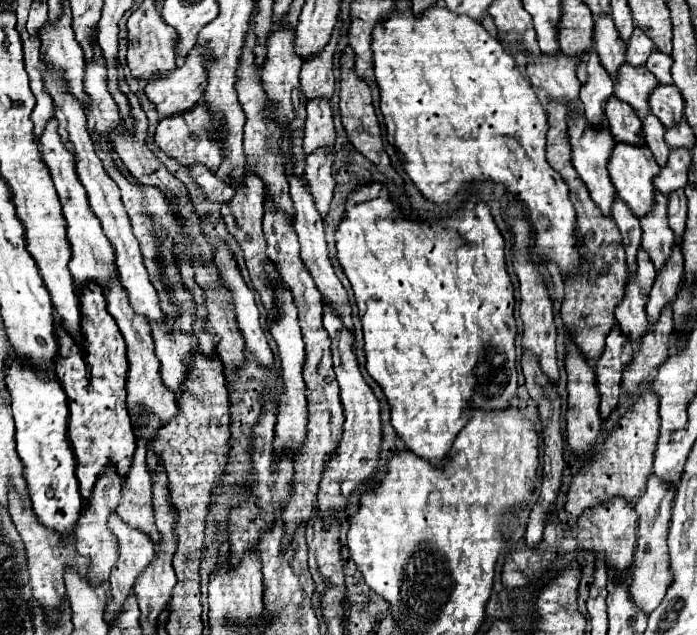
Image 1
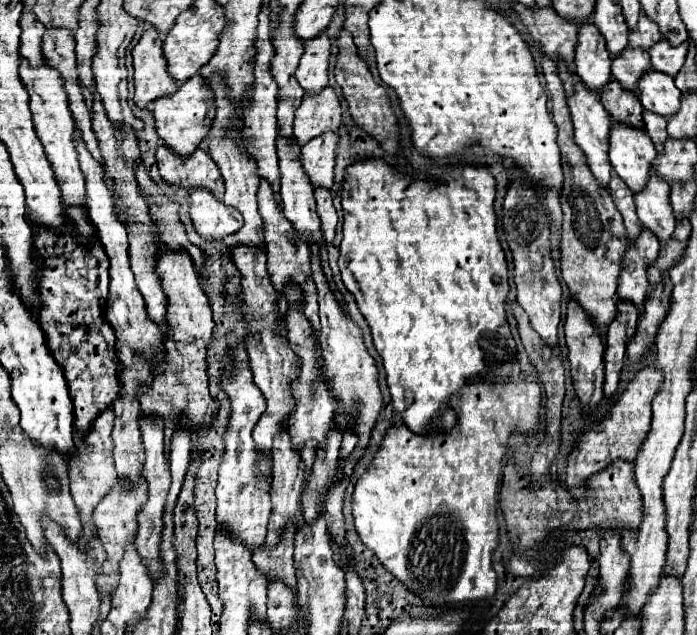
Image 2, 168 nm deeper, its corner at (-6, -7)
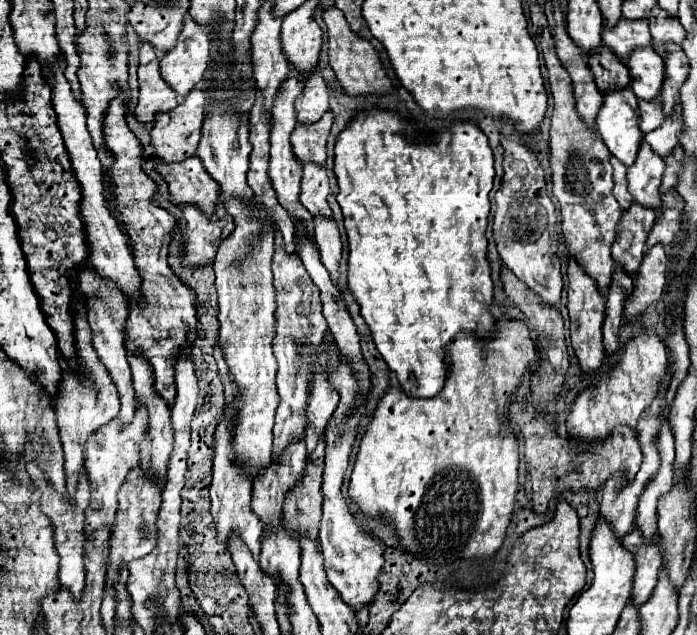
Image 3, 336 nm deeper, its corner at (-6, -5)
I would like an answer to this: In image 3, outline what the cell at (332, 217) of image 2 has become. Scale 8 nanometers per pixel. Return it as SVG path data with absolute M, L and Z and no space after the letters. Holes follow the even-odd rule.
M315 216L315 244L323 266L327 268L333 284L339 282L339 260L341 260L341 238L335 220Z

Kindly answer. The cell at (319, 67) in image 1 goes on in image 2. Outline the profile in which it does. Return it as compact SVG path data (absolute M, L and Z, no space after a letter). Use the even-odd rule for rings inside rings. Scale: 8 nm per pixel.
M331 86L317 94L305 94L295 112L293 136L299 144L307 144L313 136L327 130L337 132L341 124L341 104Z

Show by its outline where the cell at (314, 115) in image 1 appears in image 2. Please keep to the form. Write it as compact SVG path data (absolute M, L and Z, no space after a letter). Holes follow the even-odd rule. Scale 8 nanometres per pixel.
M323 132L321 136L311 138L301 150L301 164L309 174L311 184L315 186L333 186L333 168L337 154L339 136L337 132Z

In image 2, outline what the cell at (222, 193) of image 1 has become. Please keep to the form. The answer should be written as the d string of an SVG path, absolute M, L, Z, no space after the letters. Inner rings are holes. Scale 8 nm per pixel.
M195 188L191 194L191 220L195 230L205 238L225 238L243 226L241 212L225 206L213 192Z

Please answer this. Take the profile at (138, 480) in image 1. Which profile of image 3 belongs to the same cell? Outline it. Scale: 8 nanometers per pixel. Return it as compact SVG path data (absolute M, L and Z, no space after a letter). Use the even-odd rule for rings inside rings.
M85 262L85 270L81 270L79 274L79 290L85 296L87 302L87 320L91 326L91 334L93 334L93 348L97 350L97 356L101 358L101 362L105 362L105 368L109 370L109 374L113 374L113 382L119 390L119 398L121 398L121 410L119 416L123 422L131 422L133 412L135 412L135 390L131 384L131 370L125 358L125 320L129 316L127 306L127 298L121 296L121 290L117 292L117 286L113 286L113 282L105 282L105 278L101 278L89 262Z

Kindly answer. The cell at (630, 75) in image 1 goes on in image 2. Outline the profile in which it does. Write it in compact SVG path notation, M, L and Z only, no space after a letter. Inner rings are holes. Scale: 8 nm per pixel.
M625 48L613 60L613 78L621 84L623 90L637 94L637 84L645 72L651 70L649 54L637 48Z

